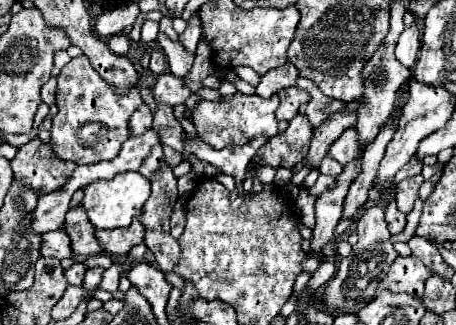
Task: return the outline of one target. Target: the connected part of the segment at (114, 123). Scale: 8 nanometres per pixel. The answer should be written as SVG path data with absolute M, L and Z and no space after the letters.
M87 56L73 58L59 74L57 86L57 116L51 128L51 148L61 160L71 160L75 164L95 164L101 160L111 160L119 154L123 142L127 140L127 124L131 114L143 104L139 88L155 84L155 76L141 72L139 86L127 96L117 96L111 86L107 86L99 74L93 70Z

